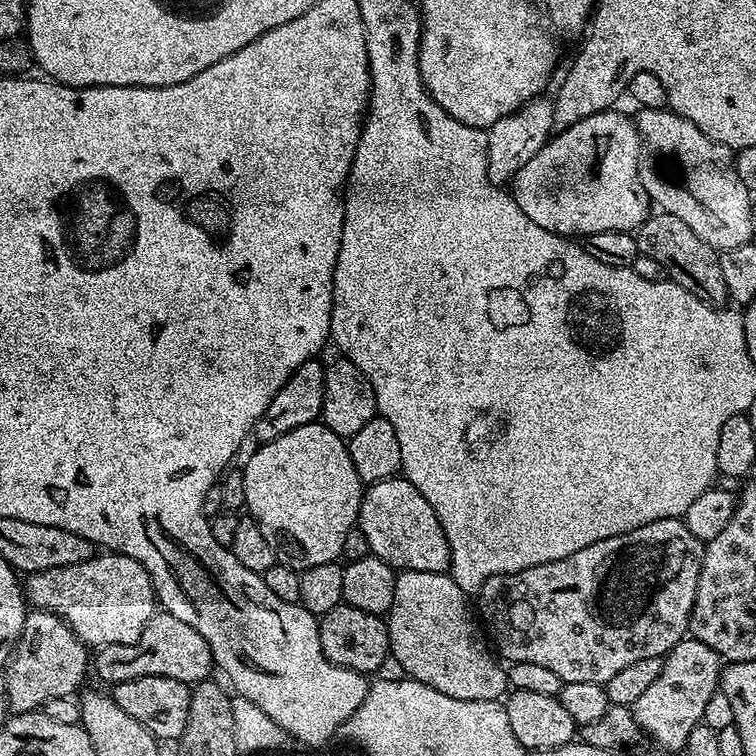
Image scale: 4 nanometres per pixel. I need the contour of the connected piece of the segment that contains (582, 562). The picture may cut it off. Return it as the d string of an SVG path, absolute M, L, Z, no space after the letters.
M683 519L650 522L646 526L638 526L638 530L630 530L626 534L618 534L614 538L594 542L594 546L586 546L586 550L578 550L578 554L570 554L570 558L558 558L558 562L546 562L542 566L530 566L530 570L486 578L486 582L480 587L478 593L478 599L480 599L478 616L486 629L487 635L490 637L491 643L494 645L495 651L505 661L513 664L534 662L538 666L546 666L549 670L554 670L554 674L558 674L558 678L564 684L594 682L595 684L607 685L608 680L614 678L614 674L618 674L618 670L626 670L626 666L631 666L631 664L642 658L654 658L655 656L663 658L662 674L658 678L654 678L653 684L642 693L642 698L638 698L638 702L634 702L630 707L641 733L647 739L649 736L658 747L665 748L668 752L680 754L683 753L686 742L690 738L690 730L694 730L694 726L703 721L706 702L710 702L710 694L718 691L722 671L722 658L714 650L710 650L710 646L691 638L680 640L683 636L687 637L689 635L688 623L690 622L690 614L698 590L698 578L702 570L703 557L704 544L690 532Z

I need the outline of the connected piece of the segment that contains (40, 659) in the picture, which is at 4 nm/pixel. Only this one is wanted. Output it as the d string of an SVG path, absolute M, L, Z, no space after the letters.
M29 611L24 619L24 629L6 665L8 673L4 676L4 692L8 695L6 703L9 709L16 714L34 712L43 709L47 700L75 697L85 687L84 675L90 672L88 652L89 649L61 616L55 612Z

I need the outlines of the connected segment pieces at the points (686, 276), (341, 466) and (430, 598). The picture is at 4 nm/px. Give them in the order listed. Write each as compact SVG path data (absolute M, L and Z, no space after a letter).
M663 210L649 215L648 219L635 229L636 245L641 256L654 258L659 262L665 277L674 281L682 290L694 294L702 302L713 306L724 306L729 303L728 291L726 290L726 278L722 278L722 266L720 265L720 252L711 248L682 218L672 216Z
M323 422L298 426L282 438L260 444L257 452L242 465L246 498L244 508L247 515L258 522L270 550L274 550L277 561L288 568L303 570L310 566L331 564L341 559L342 542L346 534L357 527L360 518L362 485L350 454L345 437L334 434Z
M397 571L394 602L386 614L388 647L402 662L405 677L450 694L450 698L500 700L510 688L508 674L494 655L473 609L468 609L468 600L448 572Z

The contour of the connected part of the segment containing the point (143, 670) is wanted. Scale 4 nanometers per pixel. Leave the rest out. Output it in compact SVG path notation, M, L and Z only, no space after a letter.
M160 610L150 618L138 642L111 644L99 649L94 656L94 672L97 672L108 686L143 676L178 678L178 682L195 686L213 675L214 665L206 638L202 638L202 634L194 630L194 626L186 626L186 622L174 618L174 614Z

